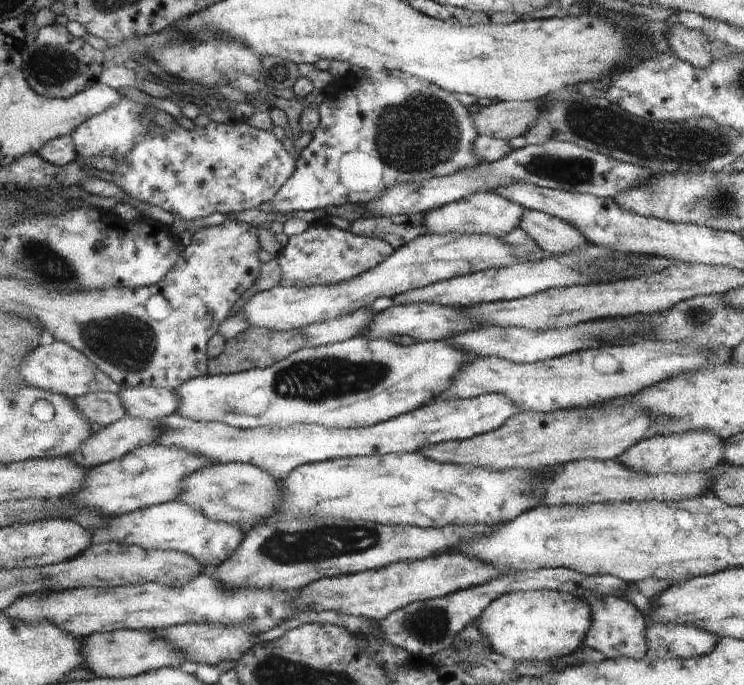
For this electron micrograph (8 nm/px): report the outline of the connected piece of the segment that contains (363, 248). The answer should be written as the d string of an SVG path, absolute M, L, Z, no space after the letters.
M312 222L302 234L289 237L288 243L276 255L281 268L282 286L309 287L347 281L373 269L396 252L390 243L379 238L355 235L333 224Z

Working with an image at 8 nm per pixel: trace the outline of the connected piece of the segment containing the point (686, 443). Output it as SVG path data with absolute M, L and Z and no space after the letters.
M710 430L688 431L681 435L668 436L655 434L653 437L646 436L634 446L630 446L616 457L615 461L622 463L626 468L647 475L702 472L721 464L725 456L724 448L725 441Z

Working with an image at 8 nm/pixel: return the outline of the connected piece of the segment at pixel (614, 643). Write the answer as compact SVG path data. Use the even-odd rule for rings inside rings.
M586 595L592 614L592 626L584 638L586 646L604 654L606 659L642 659L646 654L647 640L644 640L644 618L642 613L629 601L616 595Z

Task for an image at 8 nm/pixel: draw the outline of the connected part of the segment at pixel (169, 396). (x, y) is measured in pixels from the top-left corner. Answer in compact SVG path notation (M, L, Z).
M140 385L122 388L119 394L127 414L141 419L162 420L180 408L177 390Z

